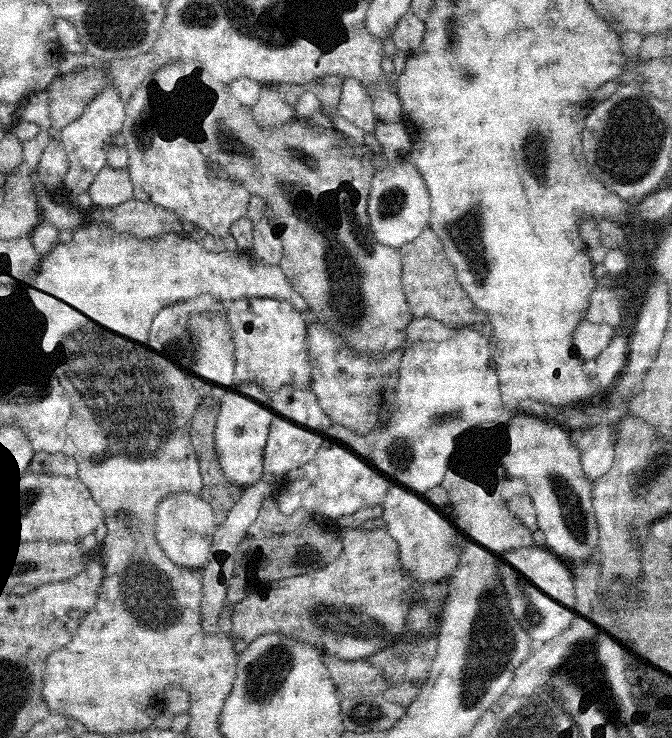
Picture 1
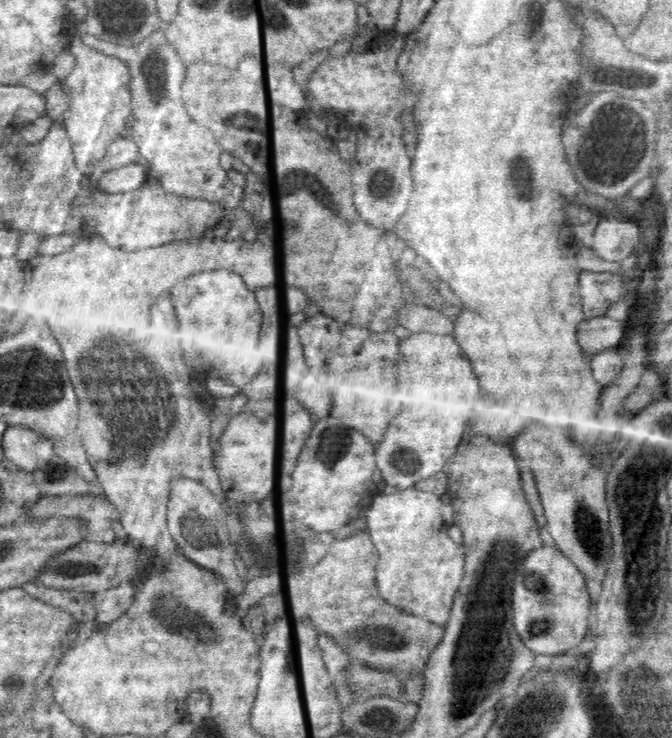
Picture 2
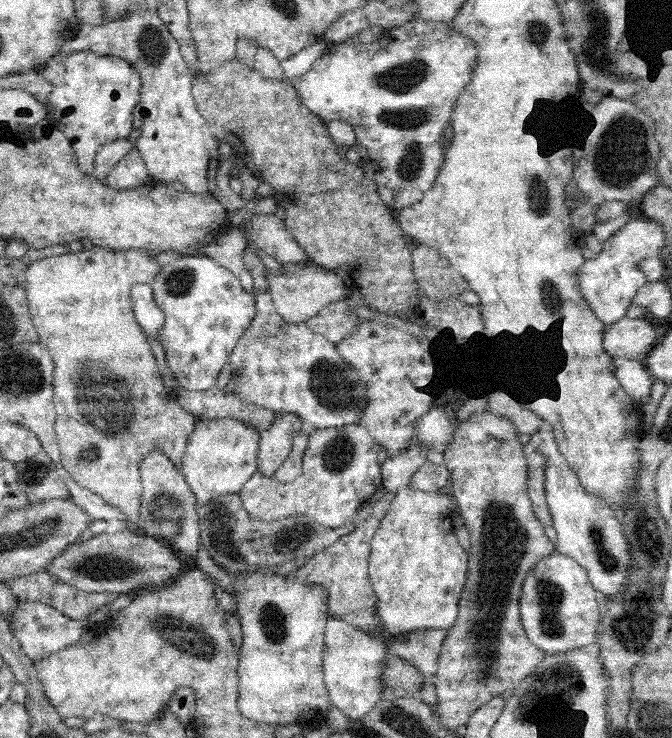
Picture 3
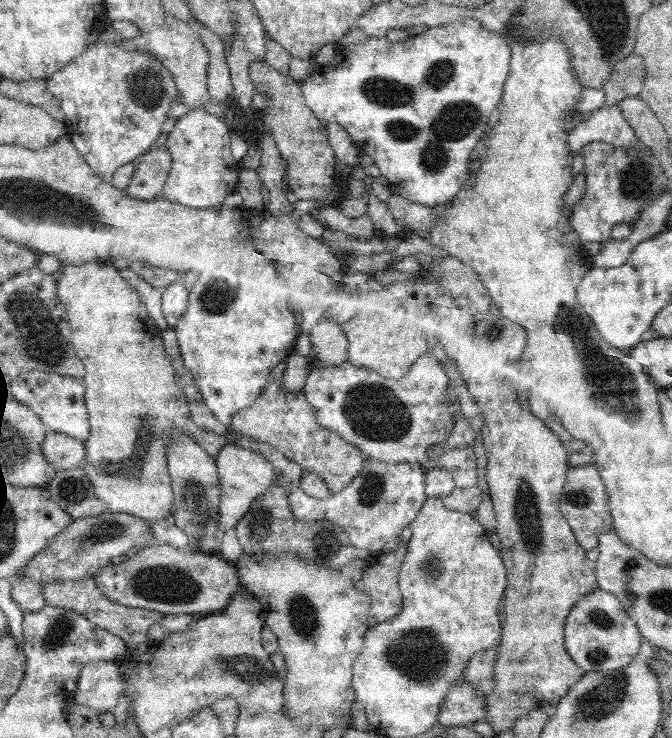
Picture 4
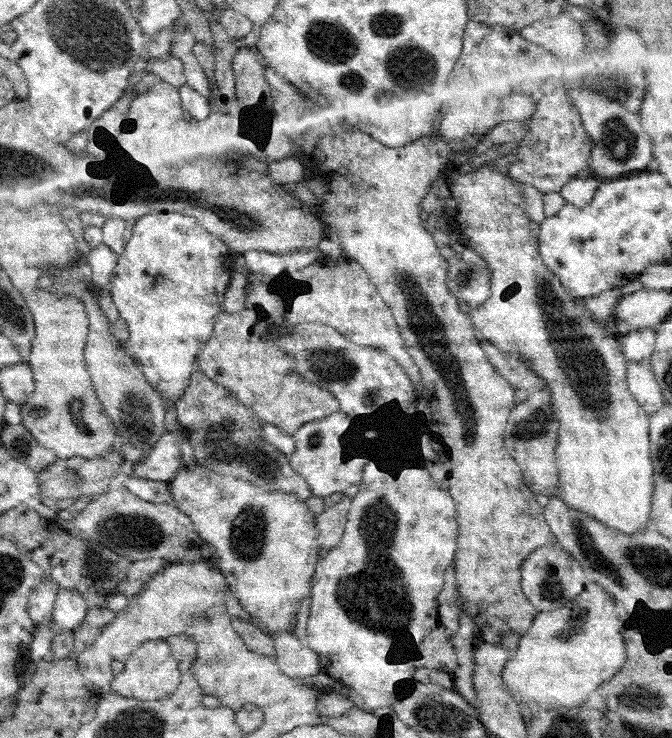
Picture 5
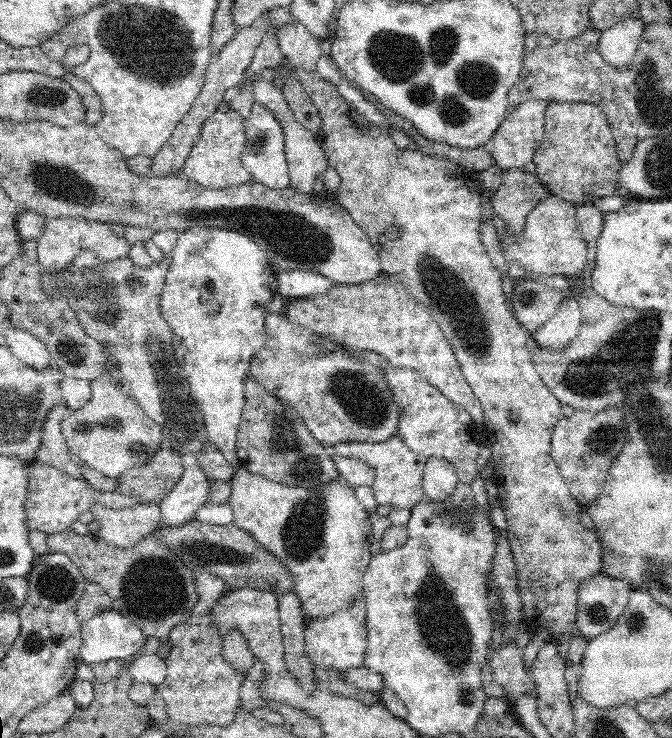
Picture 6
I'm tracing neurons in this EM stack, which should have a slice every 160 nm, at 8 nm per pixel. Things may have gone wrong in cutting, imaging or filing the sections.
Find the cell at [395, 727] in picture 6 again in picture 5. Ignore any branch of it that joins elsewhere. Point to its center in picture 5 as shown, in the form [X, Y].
[181, 598]

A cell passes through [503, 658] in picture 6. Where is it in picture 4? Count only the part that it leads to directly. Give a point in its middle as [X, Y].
[463, 706]

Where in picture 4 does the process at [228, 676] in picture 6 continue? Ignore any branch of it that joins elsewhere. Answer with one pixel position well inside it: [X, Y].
[203, 735]

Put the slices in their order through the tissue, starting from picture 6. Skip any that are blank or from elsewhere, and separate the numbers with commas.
6, 5, 4, 3, 2, 1

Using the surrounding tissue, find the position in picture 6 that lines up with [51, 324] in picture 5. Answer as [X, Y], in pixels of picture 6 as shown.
[103, 343]

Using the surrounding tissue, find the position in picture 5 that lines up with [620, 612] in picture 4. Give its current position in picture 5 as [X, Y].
[569, 555]

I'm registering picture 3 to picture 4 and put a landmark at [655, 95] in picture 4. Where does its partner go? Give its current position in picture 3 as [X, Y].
[635, 76]

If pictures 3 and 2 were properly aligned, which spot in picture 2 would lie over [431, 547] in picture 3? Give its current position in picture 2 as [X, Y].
[428, 550]

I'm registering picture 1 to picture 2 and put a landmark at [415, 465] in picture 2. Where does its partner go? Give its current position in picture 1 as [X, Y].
[413, 474]

